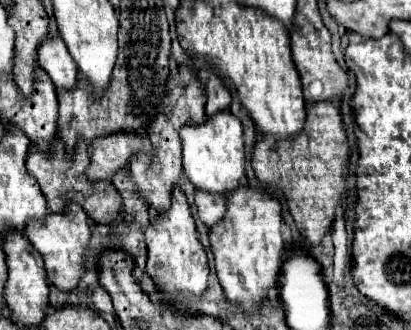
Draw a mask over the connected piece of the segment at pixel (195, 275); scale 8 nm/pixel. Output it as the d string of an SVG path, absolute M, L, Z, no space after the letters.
M174 185L170 209L156 215L146 227L144 235L148 245L146 273L154 279L154 283L168 295L202 295L208 285L208 259L204 247L198 241L194 219L180 185Z

